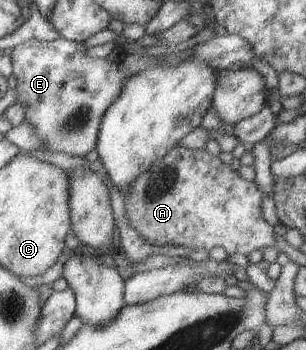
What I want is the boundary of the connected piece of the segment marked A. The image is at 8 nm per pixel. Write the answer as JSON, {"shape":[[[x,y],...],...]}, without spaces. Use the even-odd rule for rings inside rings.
{"shape":[[[174,146],[170,151],[166,152],[160,159],[152,162],[152,165],[142,172],[127,188],[126,192],[122,192],[124,208],[126,211],[126,218],[129,224],[134,227],[138,235],[140,235],[144,241],[147,241],[149,245],[162,246],[166,245],[183,245],[189,247],[192,250],[206,249],[209,252],[214,247],[222,247],[227,255],[232,253],[244,254],[246,256],[250,251],[254,249],[262,249],[265,247],[274,247],[277,251],[280,250],[275,246],[276,238],[273,233],[273,226],[268,224],[260,213],[260,199],[262,192],[258,189],[255,182],[244,180],[238,175],[238,172],[233,171],[228,164],[222,163],[218,156],[212,155],[204,149],[191,149],[184,146]]]}

